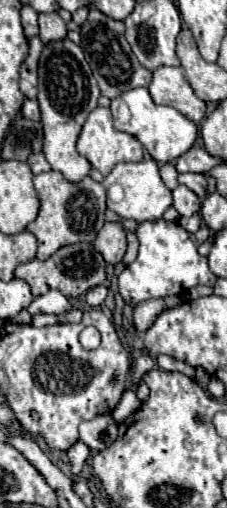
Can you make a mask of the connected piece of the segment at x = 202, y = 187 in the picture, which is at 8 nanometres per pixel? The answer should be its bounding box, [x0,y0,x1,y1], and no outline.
[178,174,208,200]

